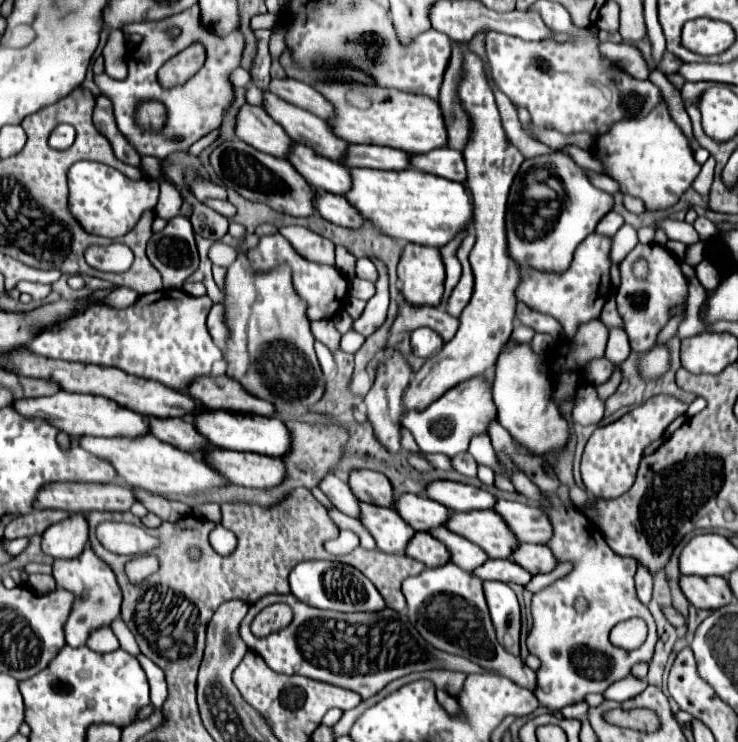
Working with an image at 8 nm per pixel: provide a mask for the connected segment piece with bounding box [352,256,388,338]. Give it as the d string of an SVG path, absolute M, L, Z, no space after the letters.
M370 256L370 260L378 268L376 294L368 300L362 316L358 320L354 320L354 324L352 324L352 330L360 332L364 338L374 334L384 324L386 310L388 310L388 270L386 270L386 264L378 258L372 258L372 256Z

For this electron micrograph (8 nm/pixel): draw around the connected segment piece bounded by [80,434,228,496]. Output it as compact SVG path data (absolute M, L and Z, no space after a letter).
M152 434L126 438L94 438L94 436L80 436L80 448L90 452L92 456L106 460L116 470L118 478L130 484L132 488L142 488L152 494L168 496L168 494L192 494L192 492L204 492L208 488L218 488L228 484L224 476L220 476L216 470L212 470L208 464L202 464L202 458L178 450L172 444L160 442Z

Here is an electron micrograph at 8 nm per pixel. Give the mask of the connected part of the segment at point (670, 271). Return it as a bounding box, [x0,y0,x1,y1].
[616,244,688,352]

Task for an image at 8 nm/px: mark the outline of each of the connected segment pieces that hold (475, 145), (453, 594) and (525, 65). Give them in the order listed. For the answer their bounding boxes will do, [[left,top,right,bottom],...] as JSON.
[[404,50,524,410],[402,564,536,690],[486,4,662,136]]

